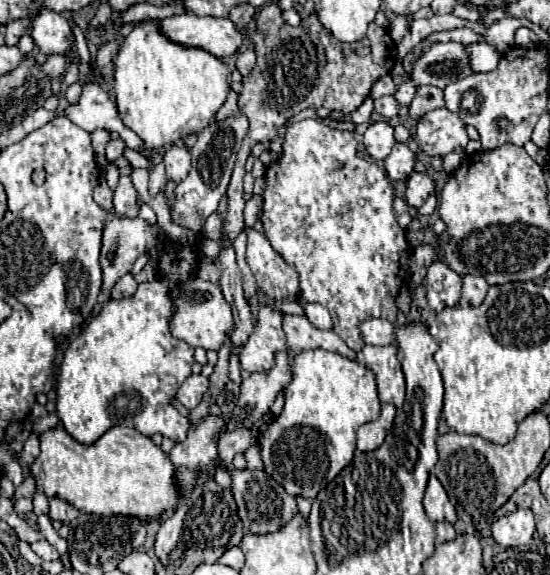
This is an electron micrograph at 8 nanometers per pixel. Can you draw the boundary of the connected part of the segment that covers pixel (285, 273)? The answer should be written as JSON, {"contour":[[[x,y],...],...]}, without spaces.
{"contour":[[[249,228],[247,232],[247,262],[259,290],[263,290],[271,300],[299,300],[301,286],[295,268],[273,250],[263,232],[257,232],[253,228]]]}

